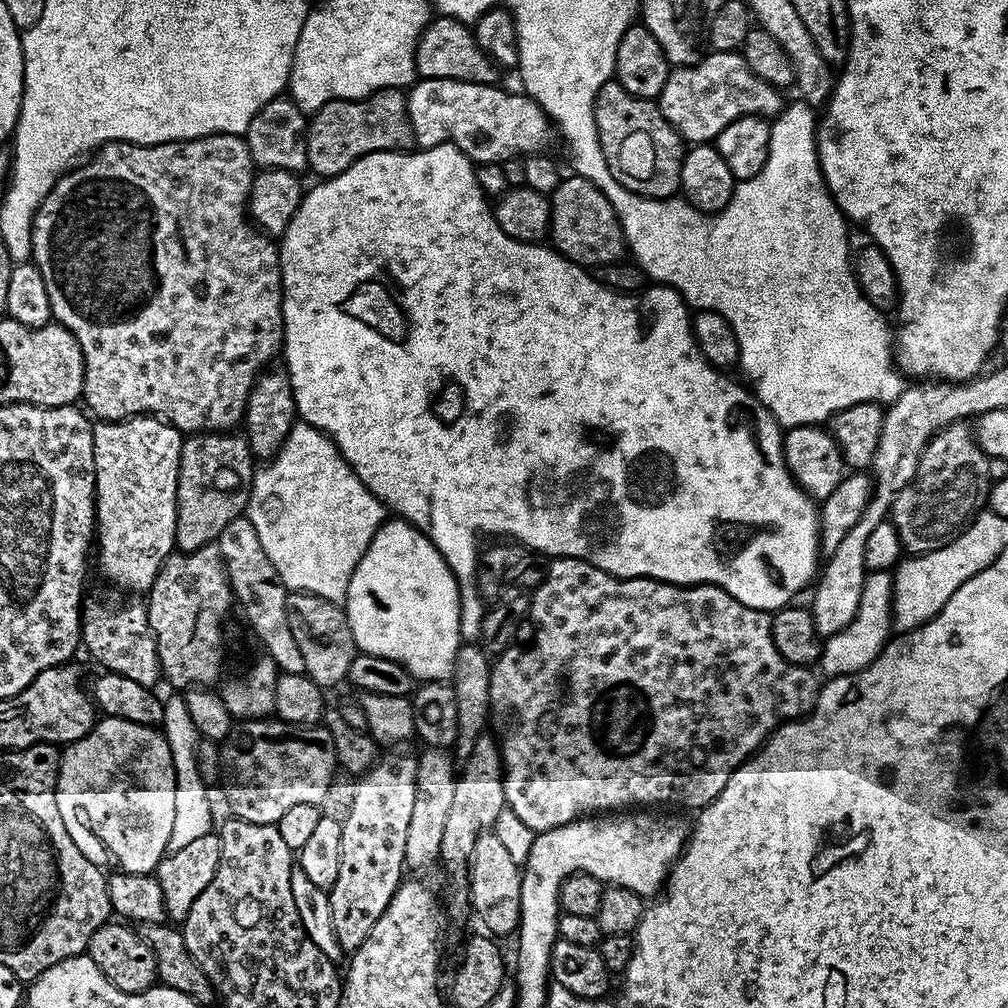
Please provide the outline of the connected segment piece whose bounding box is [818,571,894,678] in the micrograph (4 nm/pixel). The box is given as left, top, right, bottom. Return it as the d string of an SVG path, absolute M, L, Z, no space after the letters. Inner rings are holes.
M869 572L866 582L862 586L862 599L858 601L858 614L854 614L854 620L850 622L850 626L846 626L846 630L838 630L838 634L827 637L823 641L818 661L819 671L821 673L824 671L825 677L831 678L833 676L854 676L863 668L870 667L879 658L884 645L888 643L890 639L888 631L893 631L893 628L892 572Z

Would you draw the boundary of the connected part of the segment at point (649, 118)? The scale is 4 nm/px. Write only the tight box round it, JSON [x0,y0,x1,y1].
[594,78,686,200]

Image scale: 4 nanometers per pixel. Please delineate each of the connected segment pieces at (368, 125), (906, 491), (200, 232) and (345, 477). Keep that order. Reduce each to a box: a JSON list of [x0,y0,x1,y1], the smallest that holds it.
[[307,88,414,178],[890,423,990,554],[31,132,284,434],[246,422,386,605]]

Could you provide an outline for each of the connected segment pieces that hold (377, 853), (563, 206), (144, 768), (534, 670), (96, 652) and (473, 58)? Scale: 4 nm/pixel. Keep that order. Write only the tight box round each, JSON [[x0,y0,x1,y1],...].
[[328,755,416,953],[550,174,626,270],[56,716,176,876],[490,556,822,833],[82,598,161,688],[416,15,502,85]]

